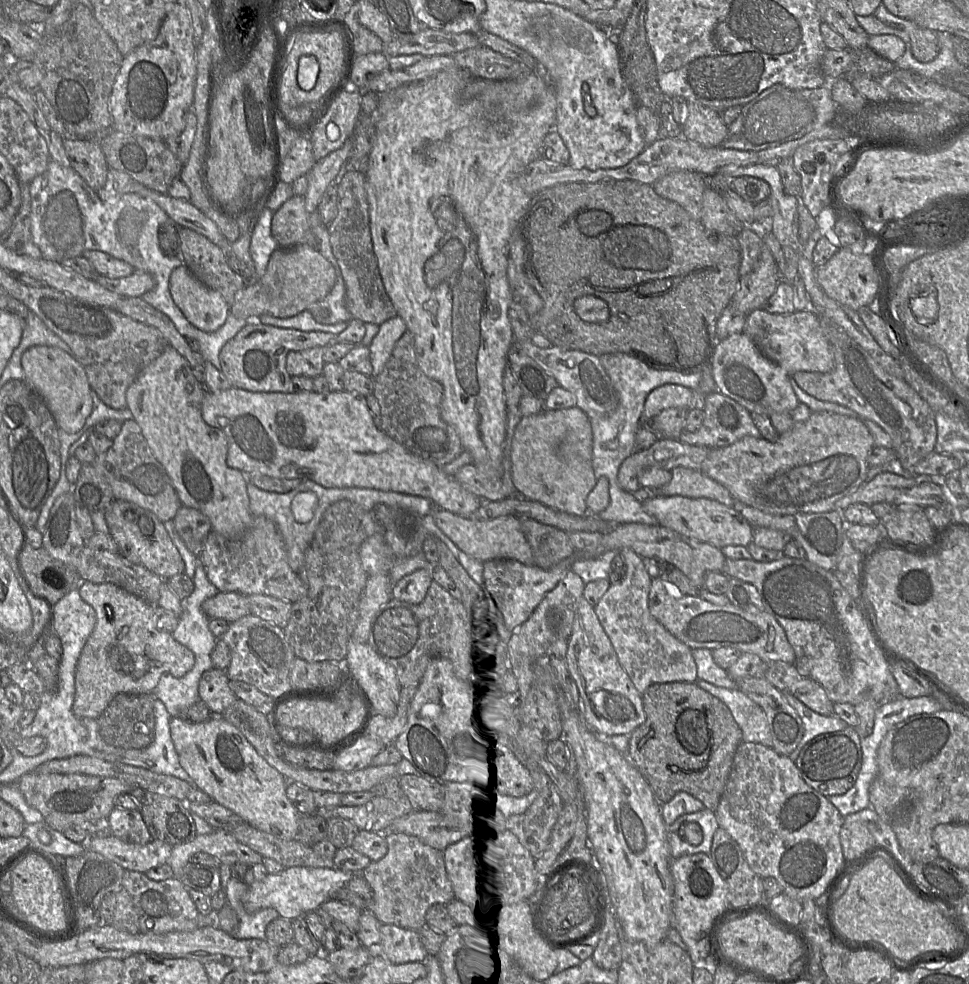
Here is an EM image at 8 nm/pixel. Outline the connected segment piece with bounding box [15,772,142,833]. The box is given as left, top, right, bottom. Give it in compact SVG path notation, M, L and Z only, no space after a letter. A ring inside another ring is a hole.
M38 772L24 774L15 784L25 797L27 804L42 814L44 822L62 833L75 824L108 818L118 795L129 793L135 787L142 788L137 783L128 783L118 778Z

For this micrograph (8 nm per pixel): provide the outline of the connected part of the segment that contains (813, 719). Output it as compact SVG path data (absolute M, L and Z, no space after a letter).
M783 692L788 703L795 709L804 725L804 735L795 751L790 754L790 758L795 762L800 750L806 746L815 737L830 733L842 731L848 727L848 724L836 715L821 715L806 705L789 692Z

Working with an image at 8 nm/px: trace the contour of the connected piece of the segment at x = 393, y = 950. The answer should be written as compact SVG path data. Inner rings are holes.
M381 924L379 930L381 941L376 951L391 963L423 962L427 957L417 930L388 924Z

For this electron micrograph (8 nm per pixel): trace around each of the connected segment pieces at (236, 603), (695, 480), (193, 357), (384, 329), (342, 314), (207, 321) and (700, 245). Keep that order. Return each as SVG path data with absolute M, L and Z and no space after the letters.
M219 592L201 605L204 614L210 618L234 622L251 614L247 597L235 592Z
M675 467L671 473L671 480L661 488L652 490L653 495L707 498L733 507L734 498L729 490L701 470Z
M122 297L113 305L113 309L136 321L156 327L169 345L174 347L192 368L204 367L205 360L200 352L192 351L172 320L141 297Z
M399 315L390 318L380 325L378 333L369 345L370 360L373 369L371 377L373 379L382 372L397 340L405 331L407 331L407 325Z
M339 268L335 269L337 272L336 283L330 293L308 308L313 318L321 324L349 323L353 319L345 305L346 287L344 279Z
M185 264L172 271L169 290L187 320L205 332L218 330L230 314L221 293L199 281Z
M604 179L599 182L566 182L549 186L531 195L526 214L520 222L525 242L524 272L530 285L543 300L542 309L529 316L532 329L545 336L552 345L578 350L597 357L608 353L634 355L640 361L648 359L655 366L682 373L702 372L709 366L709 353L718 342L717 321L731 303L738 288L741 247L736 236L708 230L700 220L693 219L678 203L658 195L652 185L634 180Z

